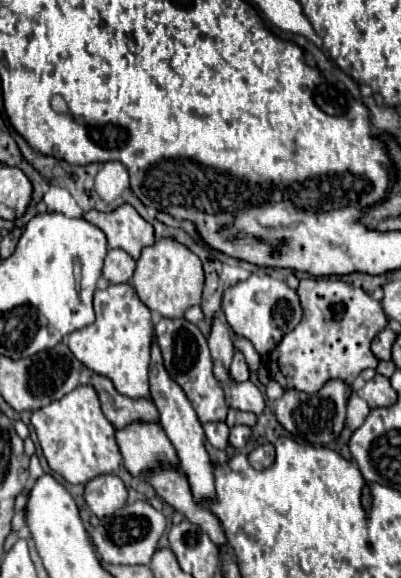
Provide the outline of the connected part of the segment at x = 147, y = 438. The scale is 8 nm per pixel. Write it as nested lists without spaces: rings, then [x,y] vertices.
[[[132,425],[132,429],[116,433],[116,441],[124,457],[124,467],[134,477],[140,477],[140,469],[144,469],[152,457],[172,457],[178,465],[176,451],[172,449],[162,425]]]

